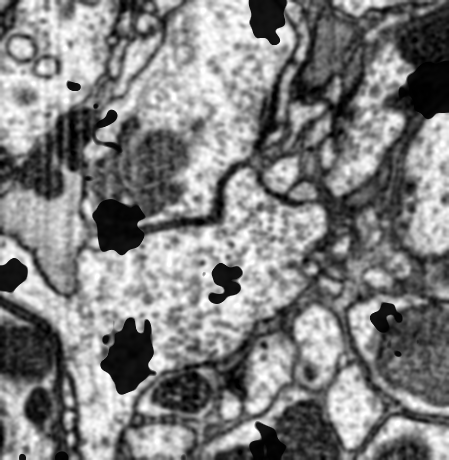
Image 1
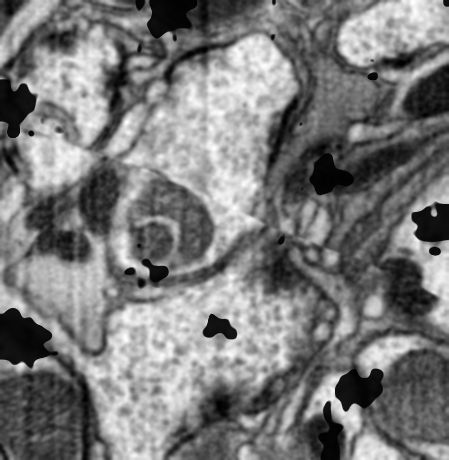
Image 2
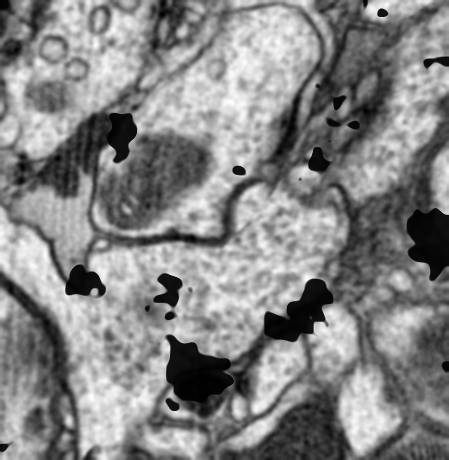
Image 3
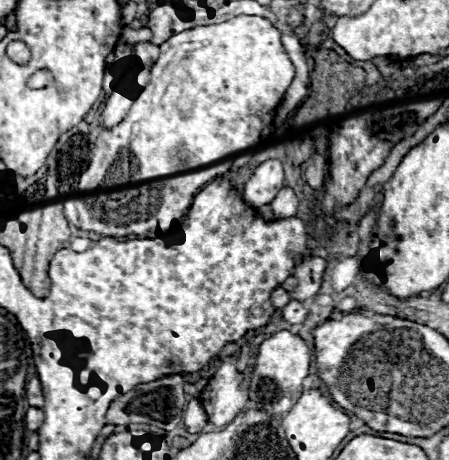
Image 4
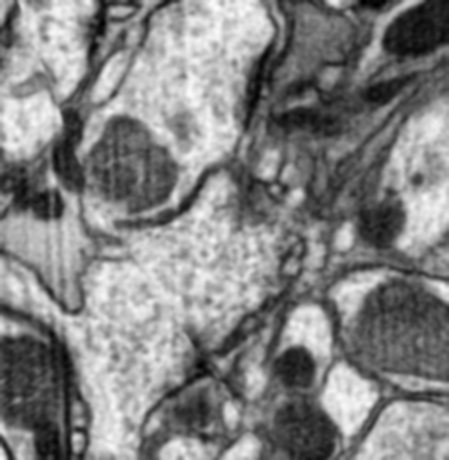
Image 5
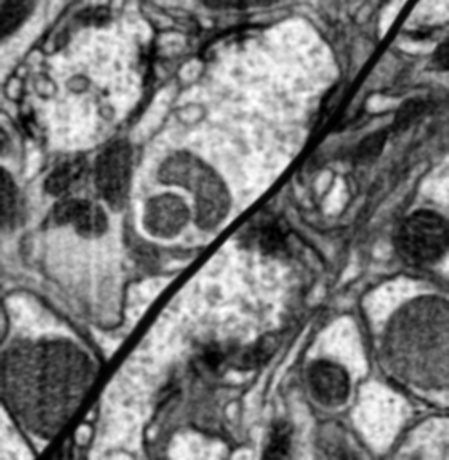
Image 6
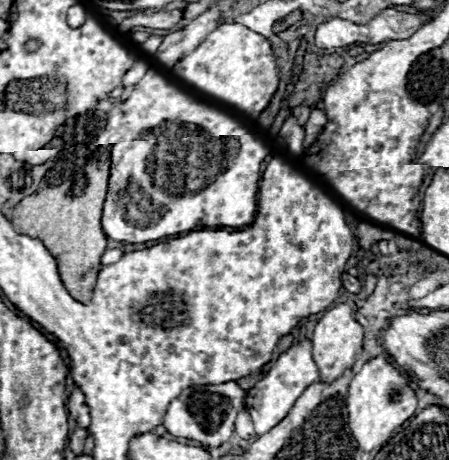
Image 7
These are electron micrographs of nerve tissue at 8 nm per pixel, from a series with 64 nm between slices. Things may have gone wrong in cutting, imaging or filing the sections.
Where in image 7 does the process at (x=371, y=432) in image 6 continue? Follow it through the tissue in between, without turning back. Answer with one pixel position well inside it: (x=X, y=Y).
(x=381, y=399)

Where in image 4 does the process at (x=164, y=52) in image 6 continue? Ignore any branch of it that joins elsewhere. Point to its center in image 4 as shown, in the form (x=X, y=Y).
(x=131, y=36)

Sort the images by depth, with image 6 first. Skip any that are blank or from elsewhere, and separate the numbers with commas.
6, 2, 5, 4, 1, 3, 7

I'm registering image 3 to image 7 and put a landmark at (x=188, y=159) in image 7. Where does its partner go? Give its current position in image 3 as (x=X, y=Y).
(x=161, y=170)

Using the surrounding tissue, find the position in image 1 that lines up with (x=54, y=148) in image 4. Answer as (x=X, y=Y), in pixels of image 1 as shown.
(x=55, y=126)

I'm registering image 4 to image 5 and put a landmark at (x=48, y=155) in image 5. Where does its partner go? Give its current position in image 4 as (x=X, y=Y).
(x=51, y=164)

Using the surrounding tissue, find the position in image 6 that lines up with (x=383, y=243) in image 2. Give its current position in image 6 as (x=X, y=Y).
(x=411, y=194)

